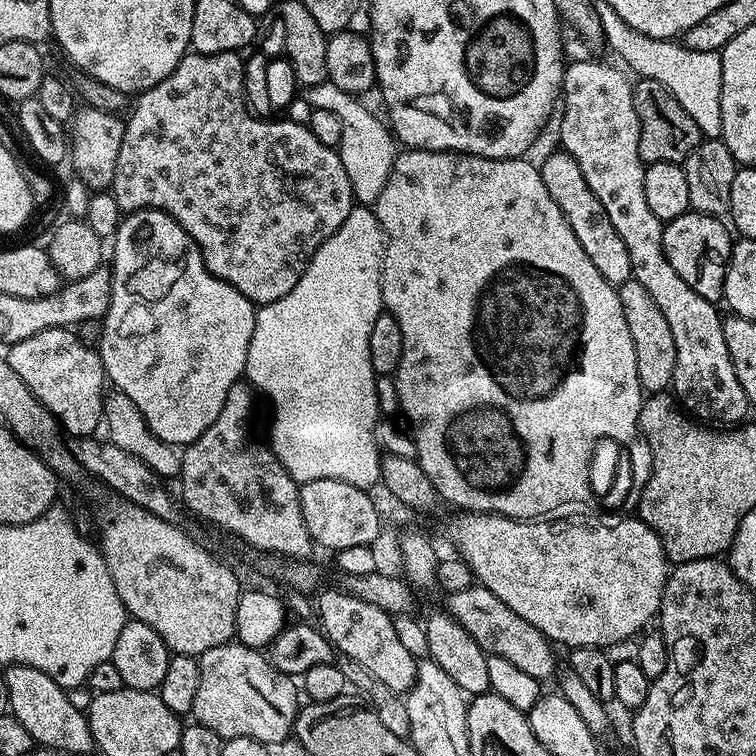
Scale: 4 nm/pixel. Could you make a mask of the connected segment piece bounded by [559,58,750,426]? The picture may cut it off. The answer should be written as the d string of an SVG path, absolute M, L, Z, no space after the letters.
M600 58L574 60L565 67L559 147L578 162L586 186L590 186L598 202L606 206L606 214L610 214L610 222L614 222L618 238L622 238L626 245L626 254L630 254L632 279L642 282L658 310L662 310L666 322L670 322L670 334L674 334L676 347L670 385L675 399L697 421L711 422L716 426L739 425L747 417L744 415L750 411L750 405L726 350L724 320L716 313L717 305L702 298L698 290L690 290L678 270L674 270L664 257L664 224L646 203L646 165L638 150L640 123L634 110L634 84L614 65L602 61Z

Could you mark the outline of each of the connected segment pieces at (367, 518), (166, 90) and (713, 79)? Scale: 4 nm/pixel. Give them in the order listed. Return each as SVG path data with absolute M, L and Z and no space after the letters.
M318 478L314 482L300 485L300 501L302 502L302 518L306 518L306 530L310 530L313 545L332 548L333 553L346 550L346 546L372 546L380 536L382 521L379 510L371 500L369 493L358 486L350 486L350 482L342 482L334 478Z
M189 51L187 56L180 59L176 69L166 78L162 78L162 82L158 82L158 86L139 93L130 108L132 117L127 117L124 125L122 150L118 150L118 162L110 191L118 202L121 213L157 208L159 212L173 216L184 227L186 234L194 238L208 269L259 306L282 298L282 294L290 294L290 290L298 286L298 278L302 278L308 259L316 253L318 246L322 246L322 242L326 242L326 238L330 238L330 234L340 229L342 222L346 222L346 214L350 214L354 201L350 178L346 178L346 166L342 166L340 153L336 148L318 142L318 138L314 138L314 134L308 129L307 123L295 124L292 120L280 120L284 118L261 118L250 111L248 102L244 99L245 63L245 57L239 51L218 54Z
M611 22L610 40L616 43L611 51L618 54L622 60L626 56L639 66L640 71L636 73L640 77L644 72L648 72L647 80L657 80L674 98L678 98L682 110L694 118L700 127L700 135L704 138L716 138L720 136L722 130L722 62L719 52L691 52L680 42L661 42L658 46L650 46L651 38L639 40L632 37L631 32L624 28L626 22L619 24Z

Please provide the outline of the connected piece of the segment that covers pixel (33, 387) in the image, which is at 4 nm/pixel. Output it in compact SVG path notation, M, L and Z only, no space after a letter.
M72 328L42 330L30 338L11 345L6 355L14 374L18 374L18 378L26 382L26 386L40 399L40 403L52 411L61 429L69 437L91 437L96 432L95 428L101 427L104 419L104 397L106 395L104 363L100 360L99 351L95 347L87 348L74 333Z

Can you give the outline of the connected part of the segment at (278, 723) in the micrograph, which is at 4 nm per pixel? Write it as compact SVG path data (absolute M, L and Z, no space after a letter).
M229 642L206 650L198 661L201 673L190 713L195 723L214 730L224 740L254 738L269 746L284 743L293 735L298 711L297 681L278 671L261 649Z

